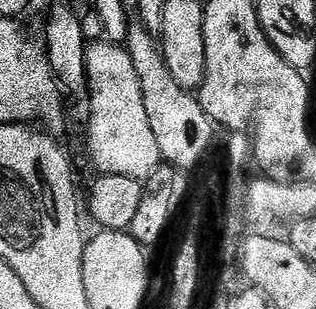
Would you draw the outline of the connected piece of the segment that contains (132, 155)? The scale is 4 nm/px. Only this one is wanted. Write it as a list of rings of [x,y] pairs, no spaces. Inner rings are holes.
[[[103,39],[86,50],[90,130],[86,133],[86,149],[99,174],[130,176],[141,183],[163,164],[156,135],[144,112],[144,91],[136,79],[132,55],[121,44]]]

